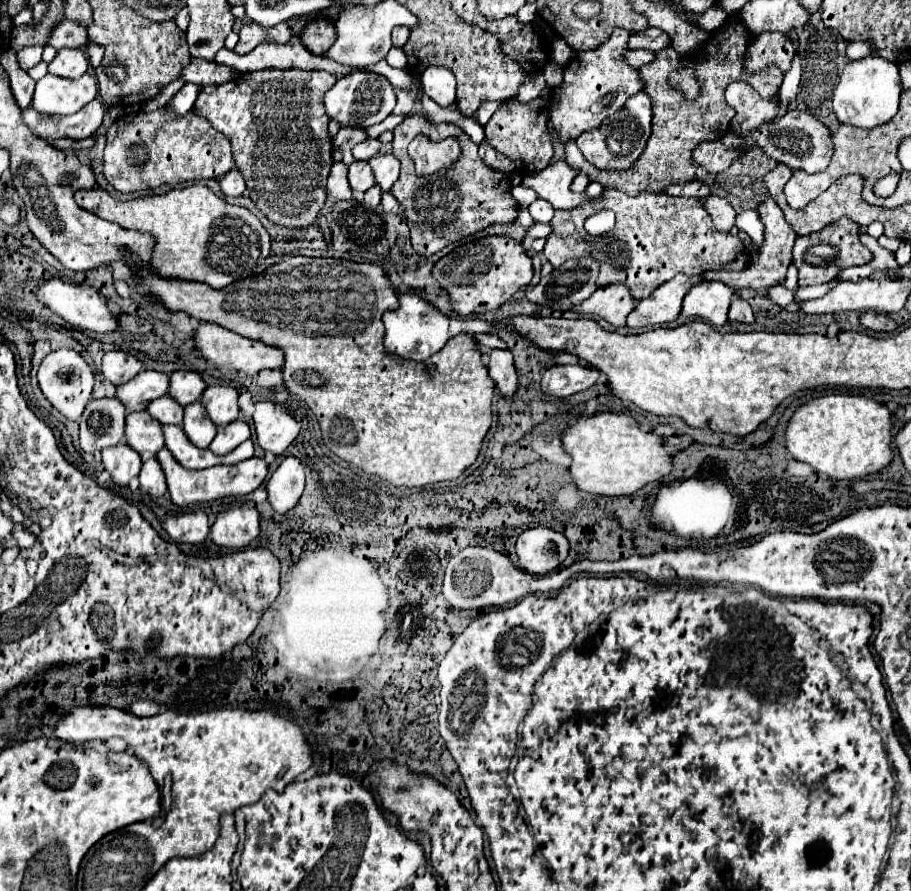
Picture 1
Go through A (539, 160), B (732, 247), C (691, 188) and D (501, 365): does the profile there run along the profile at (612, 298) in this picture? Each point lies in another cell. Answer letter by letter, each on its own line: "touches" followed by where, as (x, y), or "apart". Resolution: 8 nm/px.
A: apart
B: touches (621, 284)
C: apart
D: apart

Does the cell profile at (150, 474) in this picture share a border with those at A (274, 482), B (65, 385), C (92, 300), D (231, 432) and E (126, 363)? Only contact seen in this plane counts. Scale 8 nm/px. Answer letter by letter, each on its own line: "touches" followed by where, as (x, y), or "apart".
A: apart
B: apart
C: apart
D: apart
E: apart

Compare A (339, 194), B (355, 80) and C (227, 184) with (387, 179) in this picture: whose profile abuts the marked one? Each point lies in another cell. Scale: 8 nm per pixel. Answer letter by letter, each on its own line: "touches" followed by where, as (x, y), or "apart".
A: apart
B: apart
C: apart

